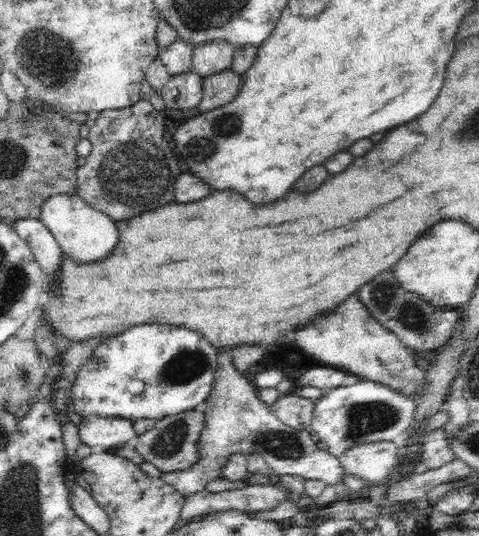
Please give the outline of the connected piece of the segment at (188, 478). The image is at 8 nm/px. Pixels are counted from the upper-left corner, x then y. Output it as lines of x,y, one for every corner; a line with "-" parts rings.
230,347
218,349
218,365
212,392
205,406
205,427
199,438
200,460
184,471
160,474
163,482
176,488
184,497
201,492
211,480
221,479
227,460
236,452
260,454
268,464
271,474
300,476
307,480
321,480
338,485
346,472
340,460
329,451
319,449
317,439
306,430
289,428
257,395
257,386
233,364

